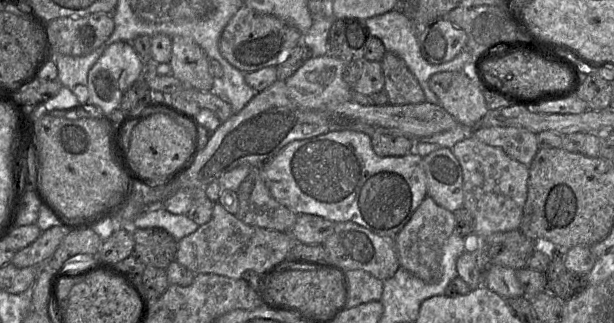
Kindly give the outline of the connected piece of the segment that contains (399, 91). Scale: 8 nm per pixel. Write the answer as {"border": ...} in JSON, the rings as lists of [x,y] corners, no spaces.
{"border":[[[386,51],[380,64],[384,76],[383,90],[387,93],[391,105],[425,102],[423,90],[401,58]]]}

